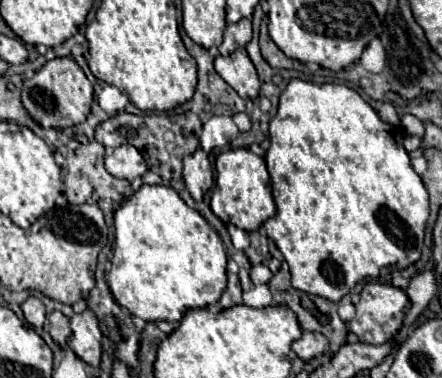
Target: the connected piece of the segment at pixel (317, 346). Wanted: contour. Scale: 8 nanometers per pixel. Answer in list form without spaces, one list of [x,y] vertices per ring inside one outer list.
[[[302,332],[302,336],[292,342],[294,354],[304,362],[312,360],[314,356],[320,356],[326,348],[328,348],[328,338],[320,332]]]

